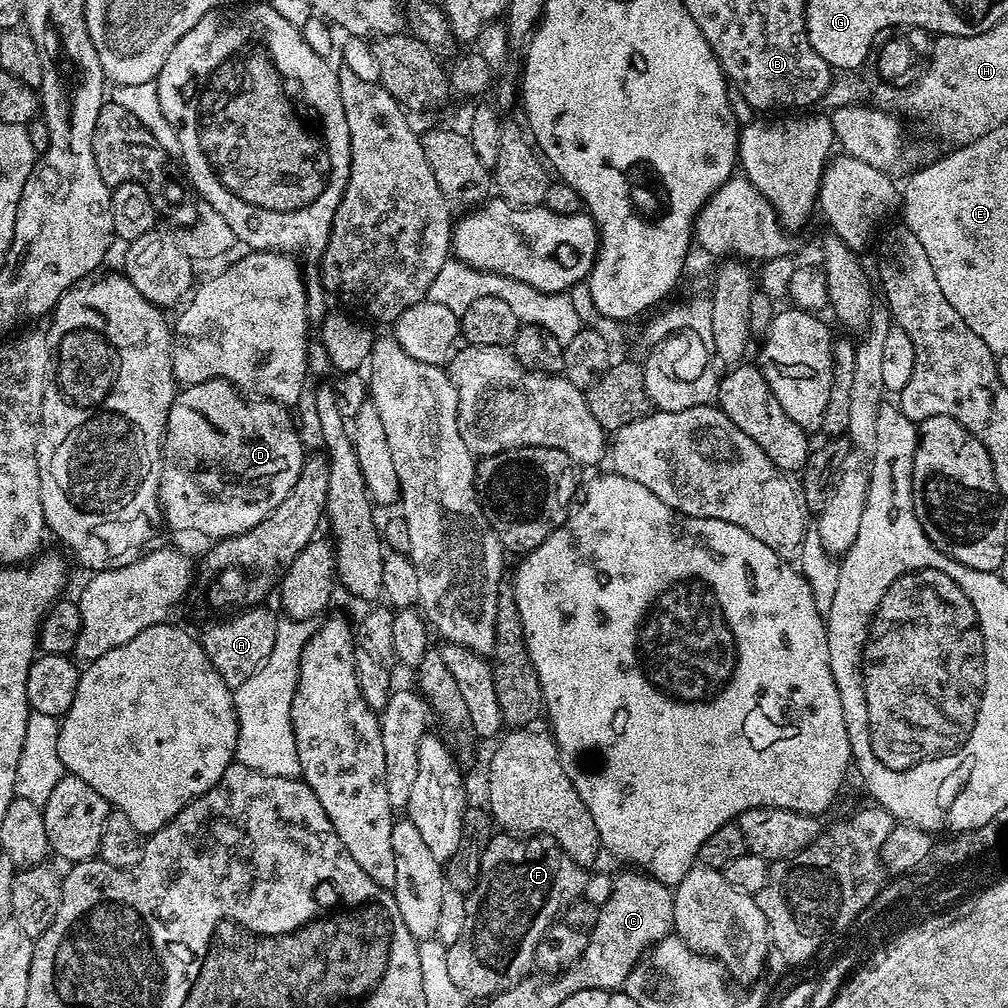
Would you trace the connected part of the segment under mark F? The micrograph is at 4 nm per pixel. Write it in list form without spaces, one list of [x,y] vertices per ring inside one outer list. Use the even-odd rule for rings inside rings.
[[[496,834],[482,854],[480,877],[472,892],[466,896],[466,926],[458,942],[447,945],[447,969],[451,981],[468,998],[484,996],[491,998],[505,992],[533,971],[536,951],[542,934],[550,925],[557,923],[556,916],[565,911],[567,905],[583,897],[589,873],[554,838],[539,834]]]

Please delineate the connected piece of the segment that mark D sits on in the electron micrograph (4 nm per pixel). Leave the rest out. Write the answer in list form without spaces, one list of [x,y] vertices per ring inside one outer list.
[[[207,380],[204,383],[190,384],[181,387],[177,391],[174,402],[168,411],[168,421],[164,427],[164,438],[162,441],[162,451],[160,461],[162,470],[160,471],[160,506],[162,509],[162,520],[165,525],[169,524],[176,532],[201,532],[204,536],[216,536],[212,538],[227,538],[237,536],[262,522],[277,508],[290,494],[290,490],[298,482],[298,474],[304,465],[306,449],[303,439],[298,431],[297,425],[288,417],[289,409],[283,404],[278,404],[274,400],[263,398],[249,398],[241,392],[236,385],[229,380]]]

